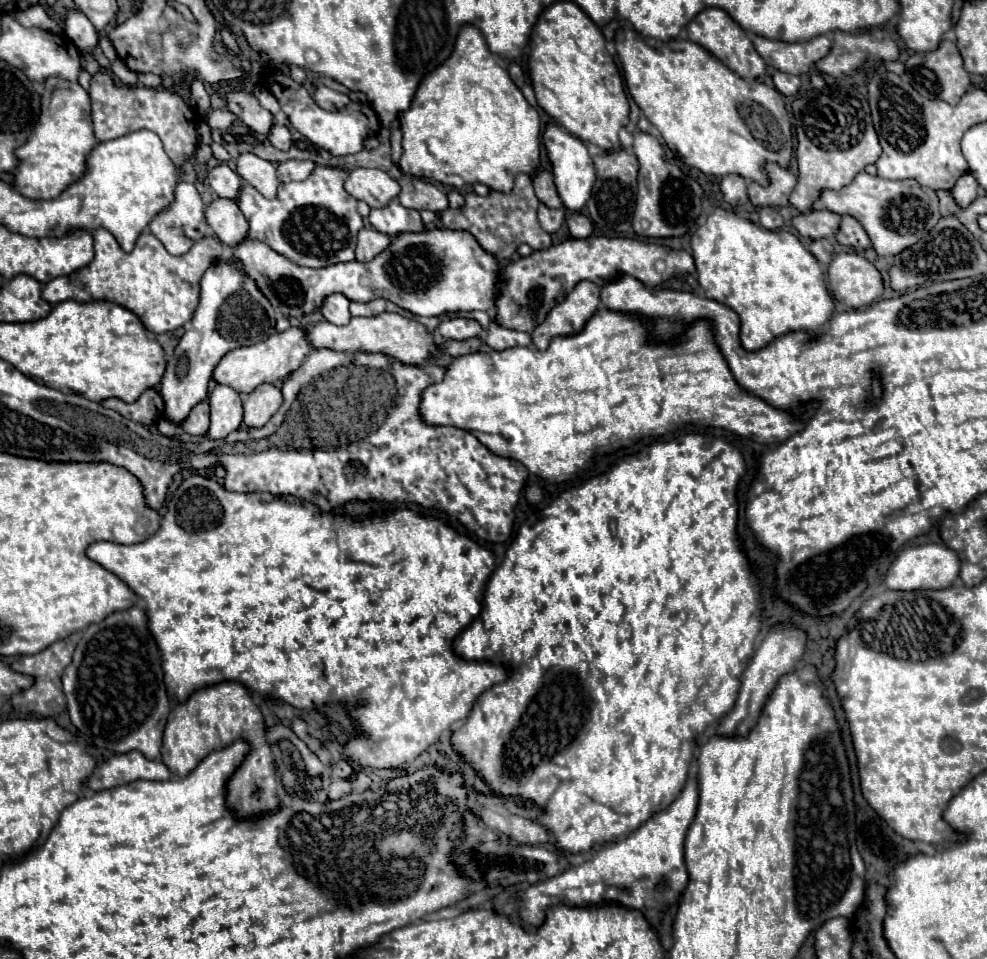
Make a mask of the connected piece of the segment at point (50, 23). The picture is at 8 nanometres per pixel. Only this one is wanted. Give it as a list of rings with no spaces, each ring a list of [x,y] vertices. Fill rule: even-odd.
[[[36,4],[36,6],[30,6],[30,8],[26,8],[26,10],[20,10],[18,14],[14,14],[18,20],[20,20],[20,24],[24,24],[24,26],[38,26],[38,28],[44,28],[44,30],[50,30],[50,32],[54,32],[54,34],[62,34],[64,30],[62,30],[62,26],[58,26],[48,14],[46,14],[46,10],[40,6],[40,4]]]

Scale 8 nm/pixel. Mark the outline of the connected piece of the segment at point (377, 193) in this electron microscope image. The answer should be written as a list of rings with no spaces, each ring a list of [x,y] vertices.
[[[356,168],[348,174],[344,188],[358,200],[368,202],[370,208],[382,208],[398,196],[400,186],[384,170],[378,168]]]

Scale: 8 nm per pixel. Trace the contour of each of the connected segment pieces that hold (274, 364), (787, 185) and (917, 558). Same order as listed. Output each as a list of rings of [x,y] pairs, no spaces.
[[[292,326],[292,328],[284,330],[284,332],[272,334],[270,338],[266,338],[266,340],[262,340],[258,344],[230,350],[220,360],[220,364],[214,368],[214,380],[218,384],[228,384],[228,386],[236,388],[242,394],[252,392],[262,382],[274,384],[278,380],[284,380],[288,374],[292,374],[296,368],[300,368],[300,364],[304,362],[304,358],[308,356],[308,352],[312,348],[306,334],[308,334],[306,330],[302,330],[298,326]]]
[[[766,162],[768,186],[748,182],[748,196],[754,206],[786,206],[796,176],[778,162]]]
[[[924,544],[924,546],[910,546],[904,548],[896,560],[890,564],[888,574],[884,576],[882,584],[890,590],[942,590],[948,588],[954,578],[958,576],[960,560],[956,552],[946,548],[944,544]]]

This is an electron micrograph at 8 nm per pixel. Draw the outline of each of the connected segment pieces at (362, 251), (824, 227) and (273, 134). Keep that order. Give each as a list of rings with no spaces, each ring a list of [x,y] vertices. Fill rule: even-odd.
[[[362,228],[358,232],[358,246],[356,246],[356,260],[368,262],[376,254],[380,254],[390,244],[390,236],[384,232],[378,232],[376,228]]]
[[[810,210],[792,218],[792,226],[806,238],[832,238],[840,224],[840,216],[830,210]]]
[[[274,122],[272,130],[270,130],[270,134],[268,134],[268,140],[270,140],[270,142],[276,146],[276,148],[280,148],[280,150],[288,150],[288,148],[290,148],[290,144],[292,144],[288,126]]]

